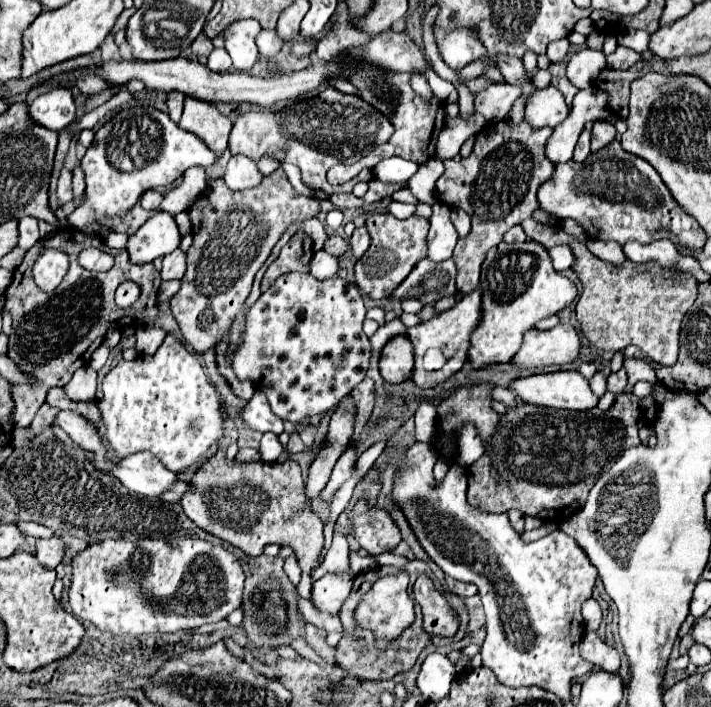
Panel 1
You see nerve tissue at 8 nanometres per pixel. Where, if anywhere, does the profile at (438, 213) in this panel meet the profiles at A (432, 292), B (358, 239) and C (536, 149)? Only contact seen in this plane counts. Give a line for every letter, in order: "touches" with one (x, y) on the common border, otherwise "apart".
A: touches (437, 262)
B: apart
C: touches (444, 203)

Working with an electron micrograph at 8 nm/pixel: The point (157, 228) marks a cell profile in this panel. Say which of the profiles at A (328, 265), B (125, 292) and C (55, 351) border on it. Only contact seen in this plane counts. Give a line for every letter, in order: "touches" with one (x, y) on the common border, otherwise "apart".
A: apart
B: apart
C: touches (133, 261)

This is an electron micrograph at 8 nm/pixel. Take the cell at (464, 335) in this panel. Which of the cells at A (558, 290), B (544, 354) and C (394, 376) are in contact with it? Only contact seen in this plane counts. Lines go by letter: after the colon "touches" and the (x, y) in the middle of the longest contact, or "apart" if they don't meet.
A: touches (476, 326)
B: apart
C: touches (413, 353)

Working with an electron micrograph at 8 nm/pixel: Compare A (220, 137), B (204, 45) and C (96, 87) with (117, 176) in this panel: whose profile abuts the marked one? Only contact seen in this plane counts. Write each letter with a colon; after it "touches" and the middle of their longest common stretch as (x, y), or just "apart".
A: touches (199, 138)
B: apart
C: apart

